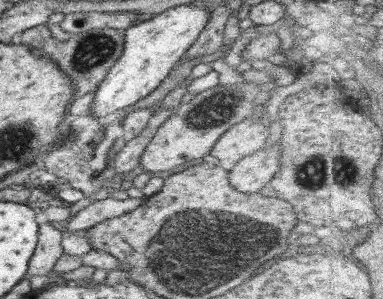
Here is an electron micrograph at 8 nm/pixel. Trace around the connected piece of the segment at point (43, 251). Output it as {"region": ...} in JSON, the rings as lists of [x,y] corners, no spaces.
{"region":[[[50,223],[38,227],[38,243],[28,261],[28,275],[49,275],[53,271],[54,262],[63,254],[61,233]]]}

